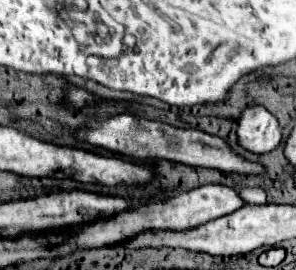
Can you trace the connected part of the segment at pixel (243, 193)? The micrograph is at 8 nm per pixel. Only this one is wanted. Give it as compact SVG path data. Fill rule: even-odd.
M260 187L240 189L238 195L240 195L240 199L244 199L244 203L248 203L248 205L262 205L262 203L266 203L266 193L264 193Z

